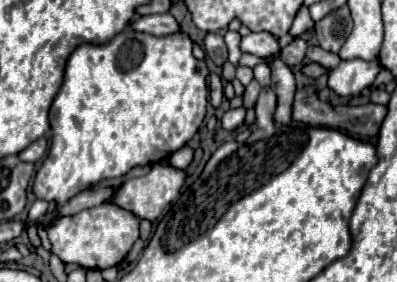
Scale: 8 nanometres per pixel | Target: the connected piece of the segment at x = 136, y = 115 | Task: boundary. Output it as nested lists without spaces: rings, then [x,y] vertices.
[[[126,29],[126,31],[118,33],[114,39],[110,39],[104,45],[88,45],[88,43],[84,43],[84,45],[76,47],[76,51],[68,59],[64,83],[62,83],[62,87],[60,87],[60,91],[54,97],[54,103],[50,107],[52,145],[50,145],[48,157],[44,159],[42,167],[36,171],[36,177],[34,177],[32,191],[34,191],[36,199],[44,199],[48,203],[50,201],[56,201],[56,209],[60,209],[74,195],[82,193],[84,189],[88,189],[88,187],[92,187],[92,185],[96,185],[100,181],[124,177],[132,167],[158,163],[158,161],[170,157],[172,153],[176,153],[178,149],[182,149],[194,137],[194,133],[200,129],[200,125],[202,125],[202,121],[206,117],[206,107],[208,107],[208,85],[206,85],[206,77],[208,77],[208,67],[206,67],[204,61],[198,61],[192,55],[192,41],[184,33],[180,33],[180,35],[168,35],[168,37],[154,37],[154,35],[146,35],[146,33],[138,33],[138,31]]]

